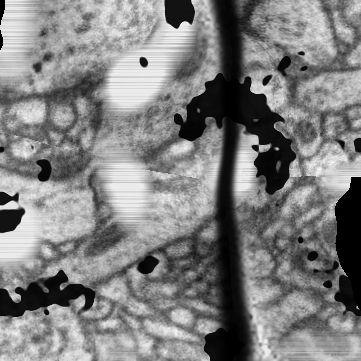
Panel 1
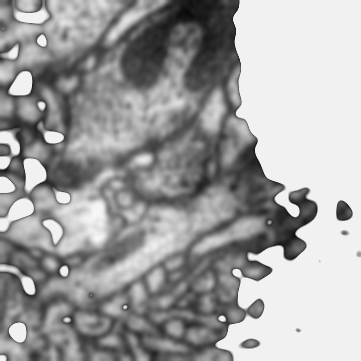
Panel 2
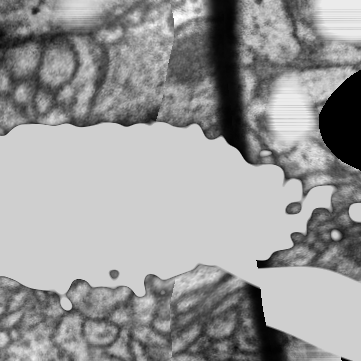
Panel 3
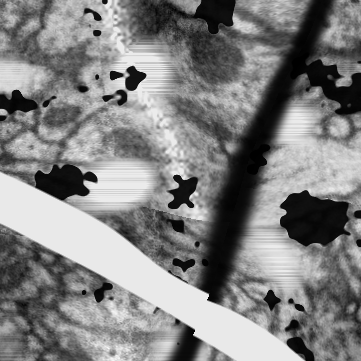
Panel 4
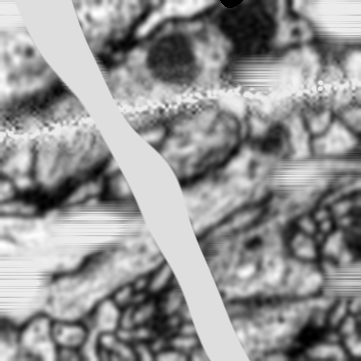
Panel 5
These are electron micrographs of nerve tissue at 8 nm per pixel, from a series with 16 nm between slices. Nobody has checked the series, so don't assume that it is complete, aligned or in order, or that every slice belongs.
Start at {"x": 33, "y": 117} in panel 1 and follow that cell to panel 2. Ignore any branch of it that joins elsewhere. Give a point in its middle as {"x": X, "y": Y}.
{"x": 0, "y": 105}

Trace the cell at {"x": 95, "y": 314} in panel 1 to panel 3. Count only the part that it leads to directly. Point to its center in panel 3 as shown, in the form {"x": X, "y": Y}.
{"x": 99, "y": 333}

